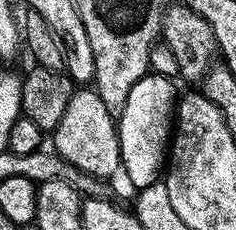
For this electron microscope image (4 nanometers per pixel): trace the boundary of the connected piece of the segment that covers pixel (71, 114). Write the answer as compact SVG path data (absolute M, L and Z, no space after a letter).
M82 88L72 96L72 104L68 104L68 112L64 112L64 120L60 120L52 138L57 156L90 177L106 180L123 173L118 122L100 100L97 89Z

